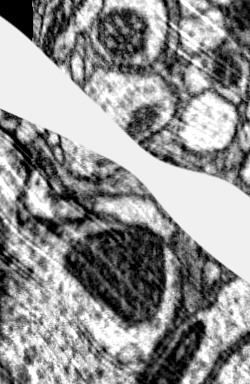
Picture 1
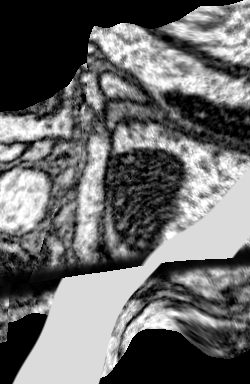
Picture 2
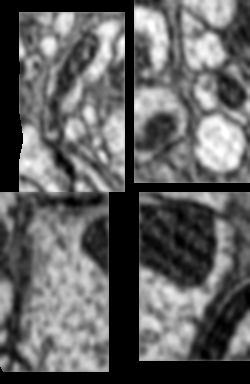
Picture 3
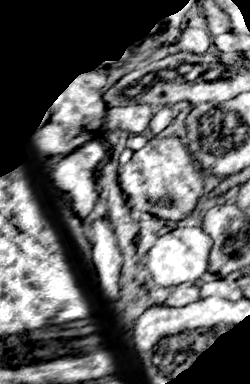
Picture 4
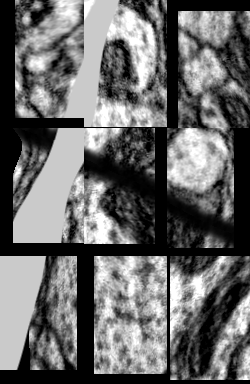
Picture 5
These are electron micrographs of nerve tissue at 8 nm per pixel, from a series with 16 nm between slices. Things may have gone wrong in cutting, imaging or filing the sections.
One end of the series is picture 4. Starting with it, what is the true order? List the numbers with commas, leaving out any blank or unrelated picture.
4, 1, 3, 2, 5

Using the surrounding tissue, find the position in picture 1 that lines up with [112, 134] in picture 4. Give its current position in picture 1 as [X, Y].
[35, 149]

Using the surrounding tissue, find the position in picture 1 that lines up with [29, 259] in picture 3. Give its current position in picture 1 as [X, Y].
[7, 278]

